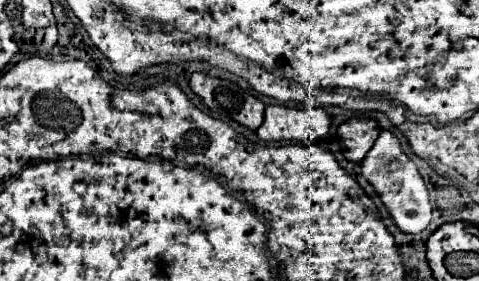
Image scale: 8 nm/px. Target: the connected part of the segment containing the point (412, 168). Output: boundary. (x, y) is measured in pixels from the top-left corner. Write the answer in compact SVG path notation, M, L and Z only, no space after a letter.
M381 130L375 146L367 152L367 156L361 162L361 174L367 178L367 182L373 184L375 192L381 196L383 204L387 206L391 218L403 232L419 234L429 226L433 208L431 208L427 186L415 162L403 152L399 138L391 130Z

